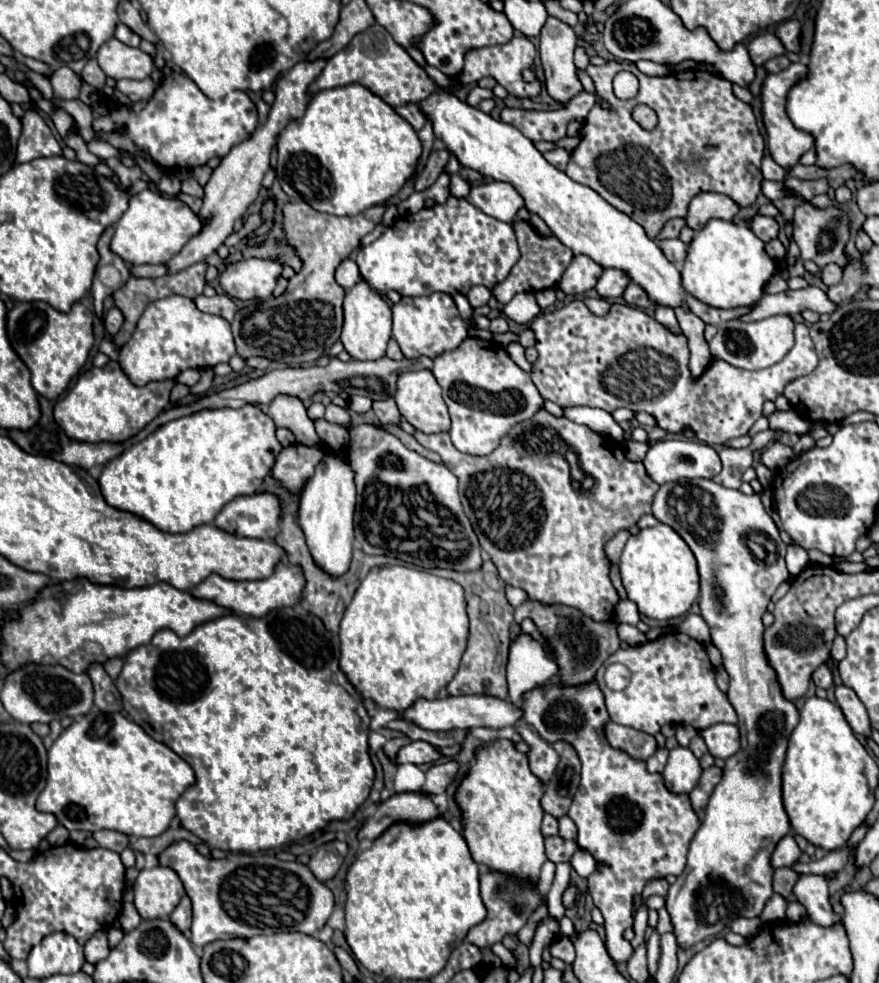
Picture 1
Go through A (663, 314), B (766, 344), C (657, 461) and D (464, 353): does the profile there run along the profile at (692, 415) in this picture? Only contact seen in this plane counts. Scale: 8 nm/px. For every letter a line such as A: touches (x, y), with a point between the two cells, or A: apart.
A: touches (665, 327)
B: touches (760, 368)
C: touches (705, 443)
D: touches (535, 386)

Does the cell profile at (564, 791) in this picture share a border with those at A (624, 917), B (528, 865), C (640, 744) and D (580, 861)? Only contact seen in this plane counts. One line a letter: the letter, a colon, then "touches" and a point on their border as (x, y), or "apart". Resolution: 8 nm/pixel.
A: touches (580, 769)
B: touches (539, 801)
C: apart
D: apart

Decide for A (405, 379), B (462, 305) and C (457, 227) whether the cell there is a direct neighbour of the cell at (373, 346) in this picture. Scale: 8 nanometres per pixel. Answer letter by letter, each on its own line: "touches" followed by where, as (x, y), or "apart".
A: apart
B: apart
C: touches (369, 284)

